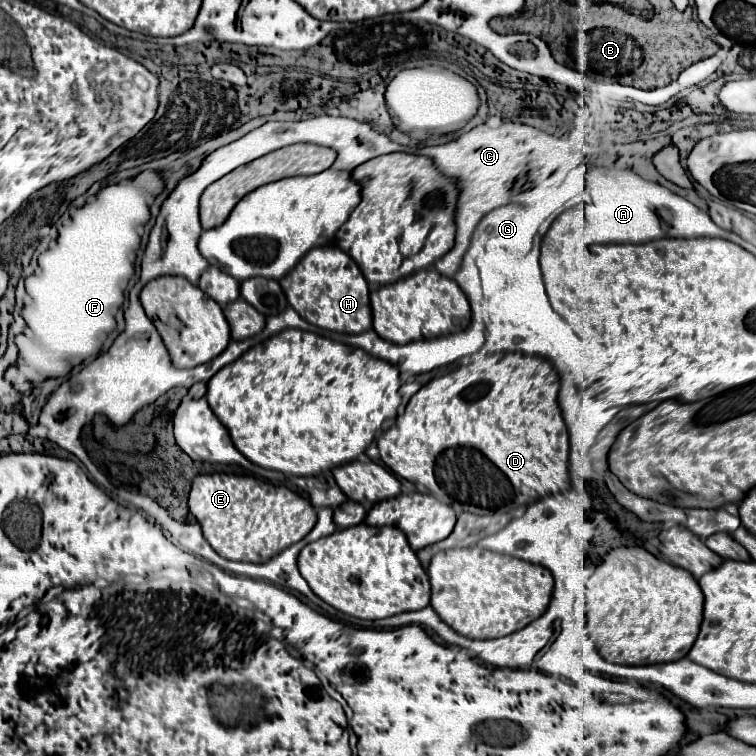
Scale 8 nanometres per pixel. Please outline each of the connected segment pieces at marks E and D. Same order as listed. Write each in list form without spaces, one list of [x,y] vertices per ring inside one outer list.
[[[199,474],[189,492],[189,510],[199,520],[213,550],[227,560],[239,562],[267,562],[305,538],[317,524],[311,502],[285,486],[267,484],[255,476]]]
[[[519,352],[503,354],[503,356],[495,354],[495,356],[489,356],[489,358],[471,362],[467,366],[459,366],[457,370],[453,370],[445,376],[433,378],[417,394],[411,396],[411,400],[405,408],[405,414],[399,416],[395,420],[395,425],[383,432],[381,438],[377,440],[381,460],[397,476],[401,476],[409,482],[415,482],[415,484],[423,484],[435,498],[439,498],[439,502],[451,506],[455,512],[471,512],[471,514],[509,512],[509,514],[515,514],[521,508],[537,502],[539,498],[543,498],[547,494],[557,494],[557,492],[565,492],[565,490],[571,488],[571,476],[569,476],[569,468],[567,468],[569,432],[567,432],[567,426],[561,418],[561,410],[559,410],[559,404],[557,404],[557,394],[559,394],[559,376],[557,376],[555,368],[551,366],[551,362],[547,362],[541,356],[523,356]]]

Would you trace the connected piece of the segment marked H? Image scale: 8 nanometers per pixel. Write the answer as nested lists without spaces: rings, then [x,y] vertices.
[[[319,246],[309,250],[299,264],[279,280],[279,284],[283,286],[287,300],[297,314],[313,326],[343,334],[361,334],[373,326],[369,284],[363,278],[357,262],[337,246]]]

